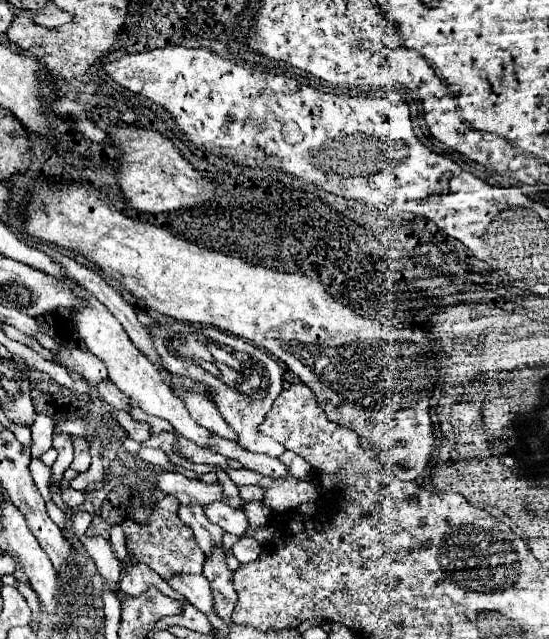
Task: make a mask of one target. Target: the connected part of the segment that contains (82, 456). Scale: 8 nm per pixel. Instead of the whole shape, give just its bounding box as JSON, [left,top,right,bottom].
[71,436,91,472]

